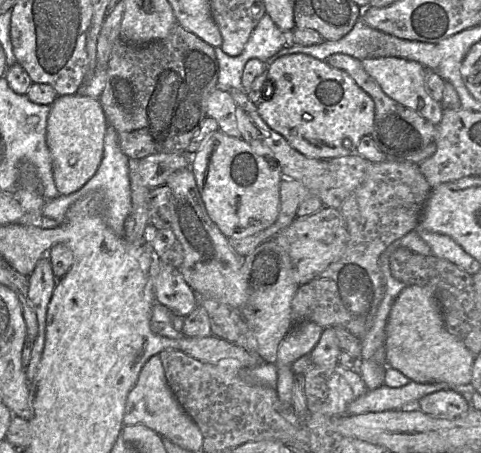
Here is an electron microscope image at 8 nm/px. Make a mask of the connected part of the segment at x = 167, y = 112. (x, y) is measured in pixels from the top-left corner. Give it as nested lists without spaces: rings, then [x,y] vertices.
[[[174,24],[169,34],[160,40],[150,42],[145,45],[134,45],[123,42],[116,43],[112,48],[112,53],[106,70],[106,84],[99,97],[104,115],[108,124],[113,126],[119,137],[120,148],[129,159],[143,159],[154,154],[186,152],[191,139],[201,128],[206,115],[206,102],[210,93],[217,87],[219,74],[219,64],[216,58],[214,47],[204,42],[195,34],[185,30],[179,24]]]

